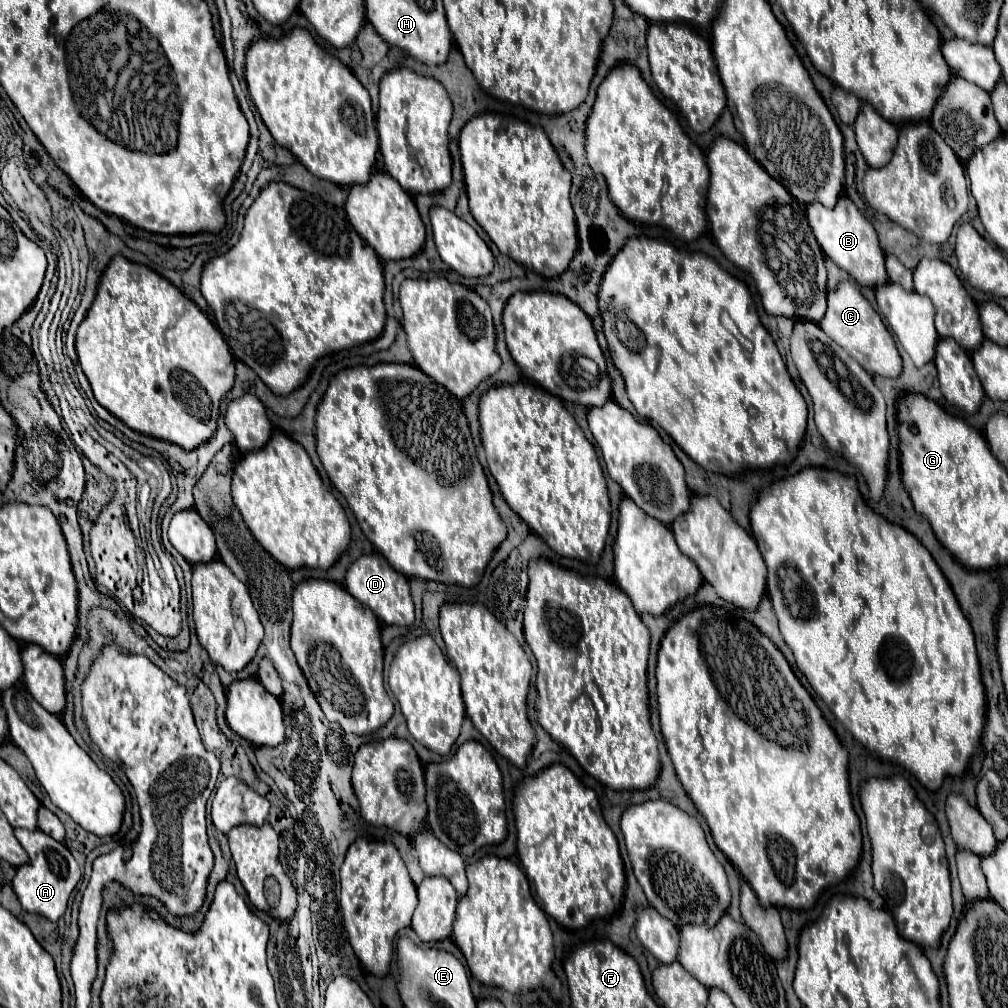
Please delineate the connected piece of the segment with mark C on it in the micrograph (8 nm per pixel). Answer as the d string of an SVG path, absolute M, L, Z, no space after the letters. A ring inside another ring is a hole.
M842 281L836 291L828 293L828 311L820 321L820 329L834 339L840 347L844 347L870 375L882 377L898 377L902 373L902 359L898 355L896 343L882 323L880 315L866 301L866 297L854 287L850 281Z

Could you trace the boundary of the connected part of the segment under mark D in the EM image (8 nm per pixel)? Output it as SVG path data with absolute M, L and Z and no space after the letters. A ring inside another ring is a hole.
M370 553L358 557L346 571L346 589L360 603L370 607L374 615L384 625L412 625L414 623L414 603L410 595L408 579L394 571L390 563L380 553Z

